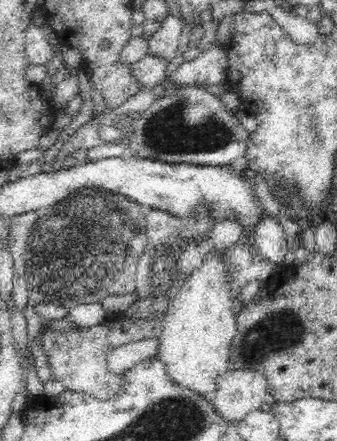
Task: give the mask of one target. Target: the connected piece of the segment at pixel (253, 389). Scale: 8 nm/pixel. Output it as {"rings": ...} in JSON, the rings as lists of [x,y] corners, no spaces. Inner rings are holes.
{"rings":[[[240,369],[229,370],[224,375],[218,377],[217,388],[214,391],[208,392],[205,397],[213,403],[213,407],[217,409],[217,413],[226,422],[239,422],[244,420],[249,412],[260,409],[267,392],[267,379],[261,371]]]}

